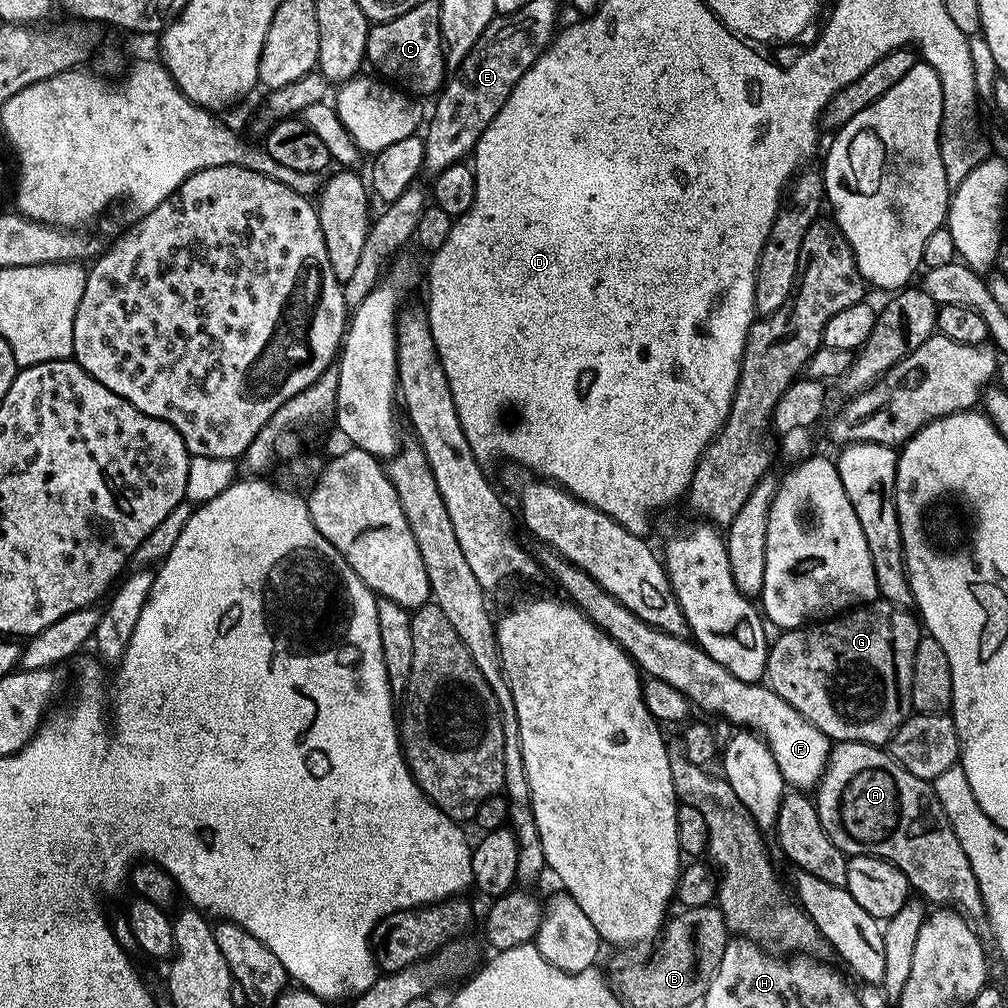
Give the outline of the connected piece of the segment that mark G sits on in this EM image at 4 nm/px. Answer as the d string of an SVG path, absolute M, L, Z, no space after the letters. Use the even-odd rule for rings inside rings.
M877 598L835 618L812 622L802 628L790 628L779 635L777 640L775 637L771 641L768 650L767 687L802 714L802 718L818 726L829 741L887 745L898 726L902 726L912 712L914 650L922 635L917 617L908 608L897 608L890 601Z

